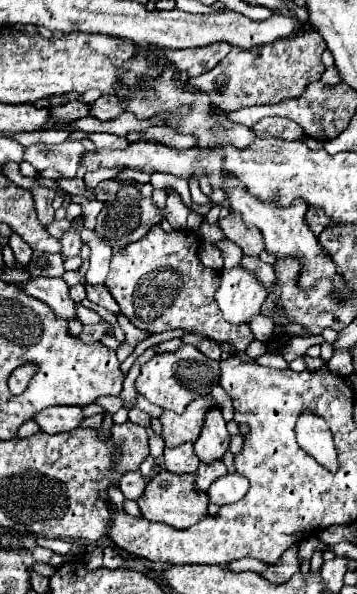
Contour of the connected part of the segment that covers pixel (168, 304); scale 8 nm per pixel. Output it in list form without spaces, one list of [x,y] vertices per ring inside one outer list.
[[[161,224],[153,226],[145,238],[121,248],[111,258],[111,270],[105,286],[113,294],[121,312],[141,330],[159,334],[173,328],[205,334],[213,340],[231,342],[237,350],[245,350],[253,340],[251,328],[233,326],[223,320],[215,302],[215,292],[221,286],[221,274],[205,268],[197,258],[201,242],[189,230],[165,232]]]

